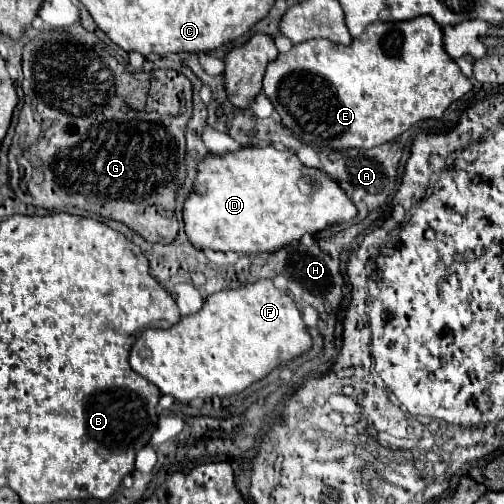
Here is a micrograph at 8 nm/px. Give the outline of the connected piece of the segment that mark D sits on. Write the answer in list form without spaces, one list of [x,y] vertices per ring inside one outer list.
[[[245,146],[227,154],[209,154],[197,164],[197,176],[191,196],[183,202],[185,234],[195,248],[233,250],[239,254],[275,252],[287,242],[301,240],[303,234],[317,234],[325,226],[351,222],[357,216],[355,204],[325,172],[303,166],[295,152],[277,150],[273,146]]]

